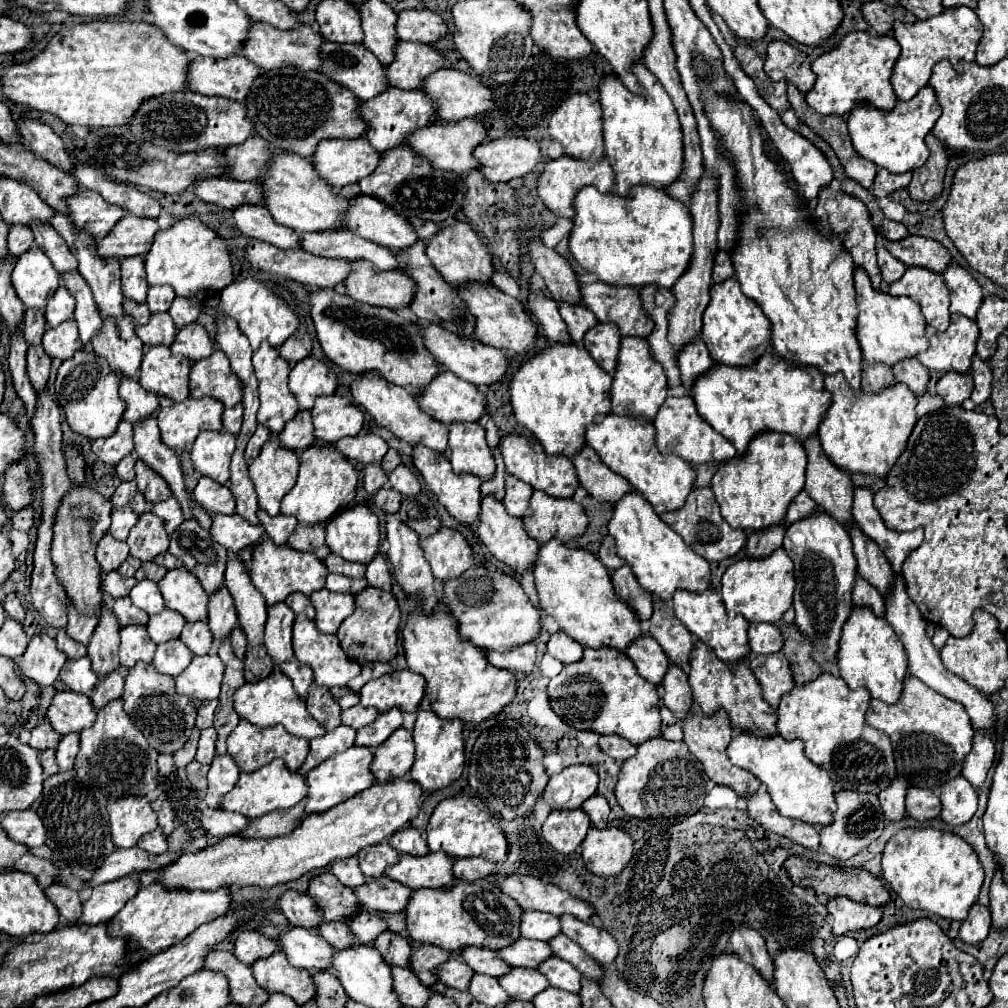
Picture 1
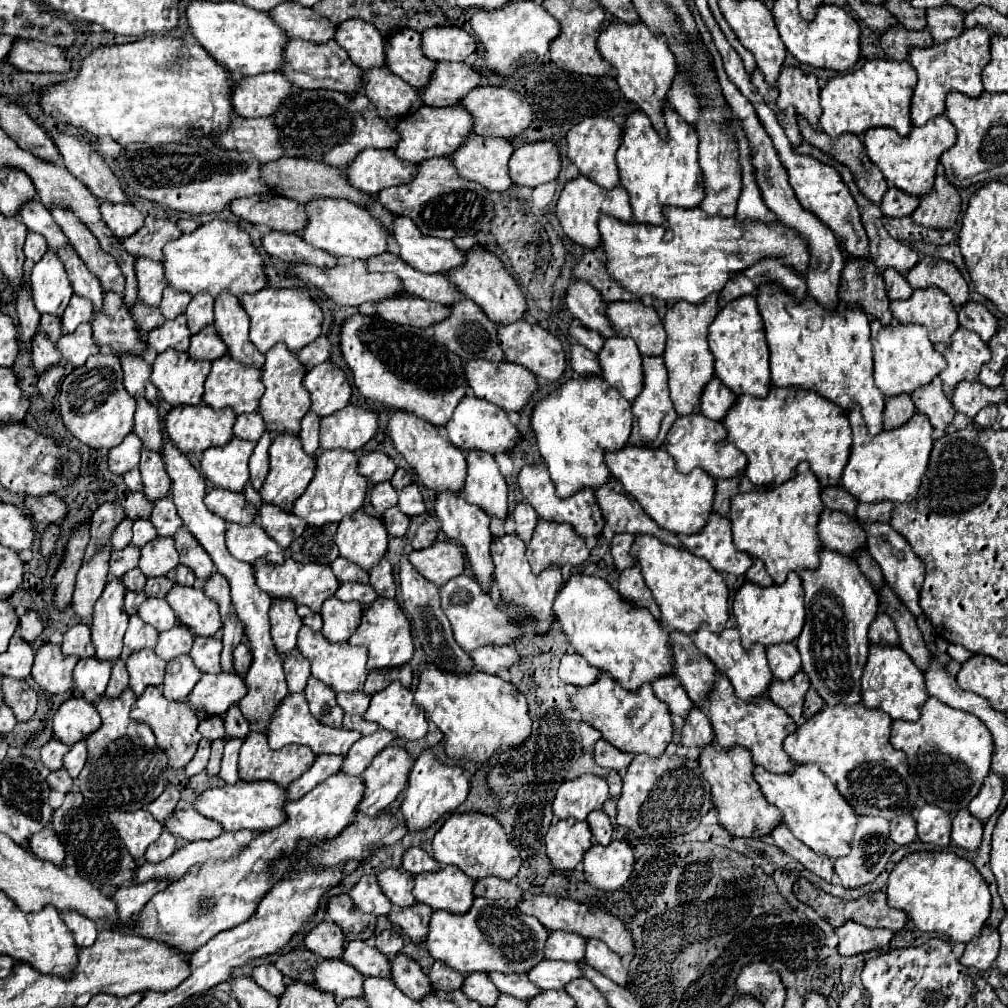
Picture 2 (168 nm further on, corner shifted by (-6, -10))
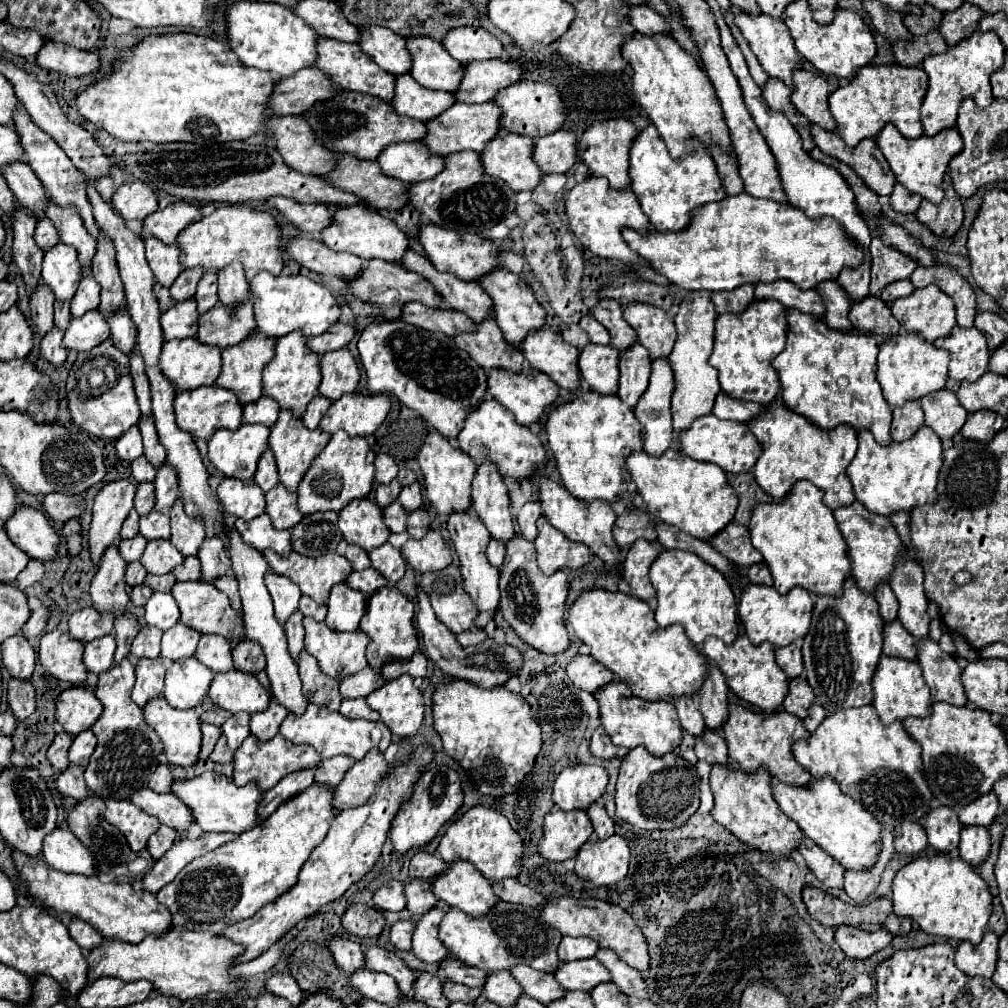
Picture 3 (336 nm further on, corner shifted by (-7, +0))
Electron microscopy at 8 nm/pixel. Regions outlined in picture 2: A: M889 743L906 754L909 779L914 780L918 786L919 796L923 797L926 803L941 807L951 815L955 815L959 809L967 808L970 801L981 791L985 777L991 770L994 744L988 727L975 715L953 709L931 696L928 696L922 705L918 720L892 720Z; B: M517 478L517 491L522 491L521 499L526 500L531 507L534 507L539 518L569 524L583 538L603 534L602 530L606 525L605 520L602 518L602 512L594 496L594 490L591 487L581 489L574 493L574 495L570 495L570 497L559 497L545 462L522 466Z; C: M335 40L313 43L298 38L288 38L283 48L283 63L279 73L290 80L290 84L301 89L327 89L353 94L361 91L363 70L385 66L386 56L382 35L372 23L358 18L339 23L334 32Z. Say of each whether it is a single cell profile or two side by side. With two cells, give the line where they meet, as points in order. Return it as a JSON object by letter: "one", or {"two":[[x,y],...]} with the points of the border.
{"A":"one","B":"one","C":{"two":[[335,40],[349,58],[363,69]]}}

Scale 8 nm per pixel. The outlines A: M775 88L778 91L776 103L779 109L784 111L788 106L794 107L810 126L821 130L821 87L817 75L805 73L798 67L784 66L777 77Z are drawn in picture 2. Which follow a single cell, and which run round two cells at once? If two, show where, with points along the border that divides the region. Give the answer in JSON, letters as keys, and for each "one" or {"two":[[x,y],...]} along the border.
{"A":"one"}

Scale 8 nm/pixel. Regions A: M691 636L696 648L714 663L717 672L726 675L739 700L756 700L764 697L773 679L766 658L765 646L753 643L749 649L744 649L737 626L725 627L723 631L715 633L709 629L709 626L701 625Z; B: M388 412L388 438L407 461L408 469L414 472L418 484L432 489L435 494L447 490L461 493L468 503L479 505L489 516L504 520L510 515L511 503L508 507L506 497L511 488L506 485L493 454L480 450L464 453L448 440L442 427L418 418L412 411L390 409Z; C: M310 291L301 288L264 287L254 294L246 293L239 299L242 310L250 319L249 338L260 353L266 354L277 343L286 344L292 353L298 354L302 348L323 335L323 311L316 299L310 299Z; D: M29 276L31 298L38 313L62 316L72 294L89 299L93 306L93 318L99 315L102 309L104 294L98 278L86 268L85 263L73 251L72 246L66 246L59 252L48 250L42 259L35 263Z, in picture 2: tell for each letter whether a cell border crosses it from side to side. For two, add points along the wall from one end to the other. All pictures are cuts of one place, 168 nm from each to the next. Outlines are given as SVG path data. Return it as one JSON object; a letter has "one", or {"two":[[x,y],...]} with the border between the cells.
{"A":"one","B":{"two":[[464,453],[466,475],[460,492]]},"C":"one","D":{"two":[[57,252],[57,257],[63,265],[73,293]]}}

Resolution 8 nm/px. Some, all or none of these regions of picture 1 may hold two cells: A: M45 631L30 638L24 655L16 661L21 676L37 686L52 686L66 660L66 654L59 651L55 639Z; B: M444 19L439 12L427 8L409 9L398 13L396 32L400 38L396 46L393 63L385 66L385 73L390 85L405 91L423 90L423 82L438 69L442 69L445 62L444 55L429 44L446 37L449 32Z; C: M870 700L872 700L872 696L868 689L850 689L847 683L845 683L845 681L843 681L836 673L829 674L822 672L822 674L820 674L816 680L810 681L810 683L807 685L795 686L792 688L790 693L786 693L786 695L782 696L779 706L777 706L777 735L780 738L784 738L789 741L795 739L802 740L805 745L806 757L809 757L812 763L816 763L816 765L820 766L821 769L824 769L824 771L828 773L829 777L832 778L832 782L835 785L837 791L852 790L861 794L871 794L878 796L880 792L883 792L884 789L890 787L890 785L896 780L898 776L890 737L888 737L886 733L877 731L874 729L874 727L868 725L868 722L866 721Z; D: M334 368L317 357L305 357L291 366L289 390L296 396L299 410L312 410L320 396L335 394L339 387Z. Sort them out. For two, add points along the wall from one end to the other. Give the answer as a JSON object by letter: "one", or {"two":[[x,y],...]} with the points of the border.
{"A":"one","B":{"two":[[400,40],[411,40],[428,44]]},"C":"one","D":"one"}

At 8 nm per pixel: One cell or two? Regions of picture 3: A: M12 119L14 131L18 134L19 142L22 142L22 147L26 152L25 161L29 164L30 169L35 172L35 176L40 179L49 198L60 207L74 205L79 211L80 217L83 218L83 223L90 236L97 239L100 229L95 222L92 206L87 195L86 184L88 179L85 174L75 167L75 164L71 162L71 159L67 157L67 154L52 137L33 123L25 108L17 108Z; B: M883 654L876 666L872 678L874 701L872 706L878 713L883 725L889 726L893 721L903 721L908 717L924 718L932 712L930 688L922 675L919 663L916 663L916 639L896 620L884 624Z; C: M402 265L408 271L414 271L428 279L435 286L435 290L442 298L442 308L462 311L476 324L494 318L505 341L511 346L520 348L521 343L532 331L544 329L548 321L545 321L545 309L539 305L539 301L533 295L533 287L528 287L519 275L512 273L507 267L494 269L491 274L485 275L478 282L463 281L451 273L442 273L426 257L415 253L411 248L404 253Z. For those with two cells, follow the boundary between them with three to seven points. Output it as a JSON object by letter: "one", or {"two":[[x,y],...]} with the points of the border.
{"A":"one","B":{"two":[[883,654],[899,658],[915,662]]},"C":{"two":[[478,281],[480,287],[492,301],[494,317]]}}

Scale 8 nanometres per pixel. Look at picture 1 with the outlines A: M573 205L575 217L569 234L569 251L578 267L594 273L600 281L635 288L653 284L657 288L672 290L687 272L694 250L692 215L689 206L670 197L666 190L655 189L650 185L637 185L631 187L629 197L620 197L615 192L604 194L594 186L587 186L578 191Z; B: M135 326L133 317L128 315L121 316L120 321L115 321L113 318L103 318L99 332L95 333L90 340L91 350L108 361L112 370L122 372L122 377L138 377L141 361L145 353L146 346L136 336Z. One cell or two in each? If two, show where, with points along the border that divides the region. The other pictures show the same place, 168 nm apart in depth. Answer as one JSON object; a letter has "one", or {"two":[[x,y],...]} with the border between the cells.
{"A":"one","B":"one"}

